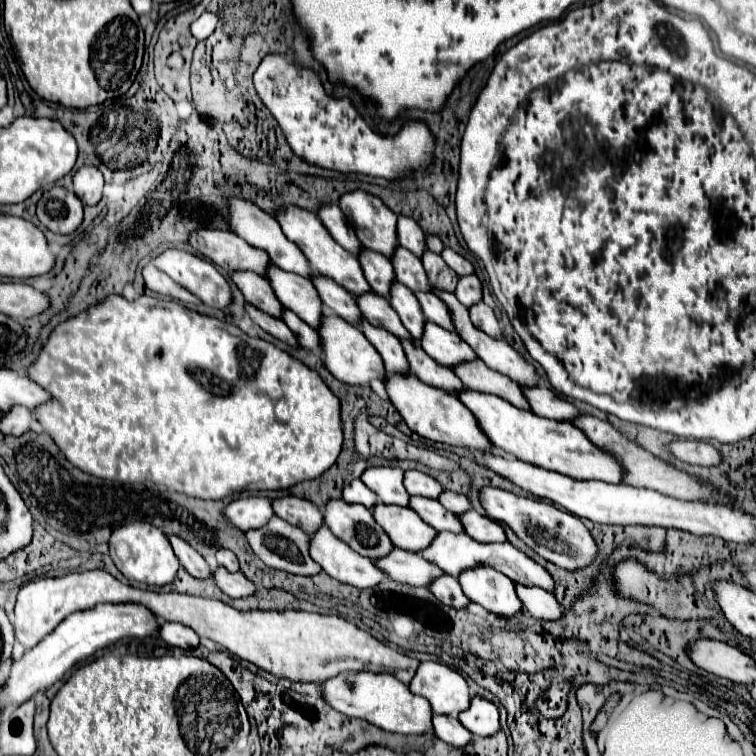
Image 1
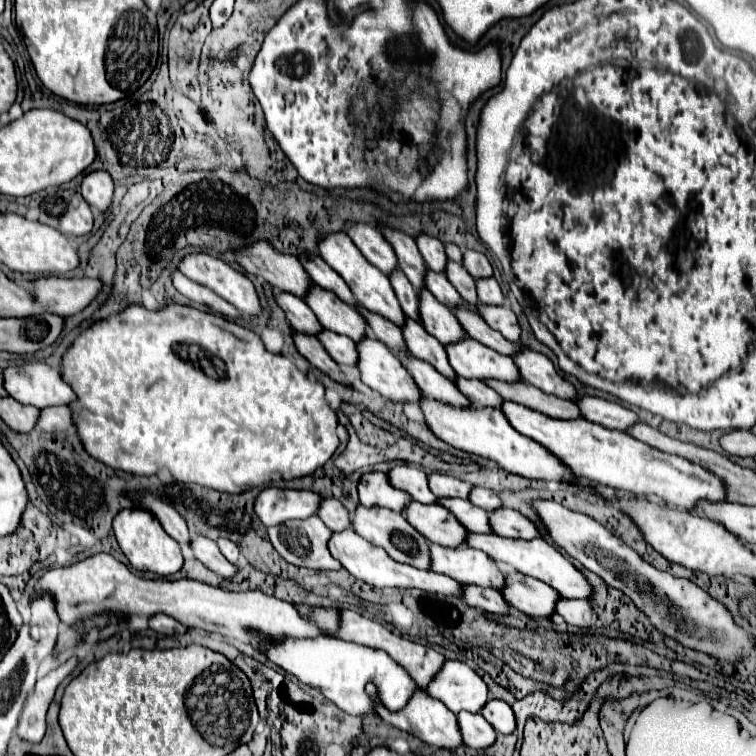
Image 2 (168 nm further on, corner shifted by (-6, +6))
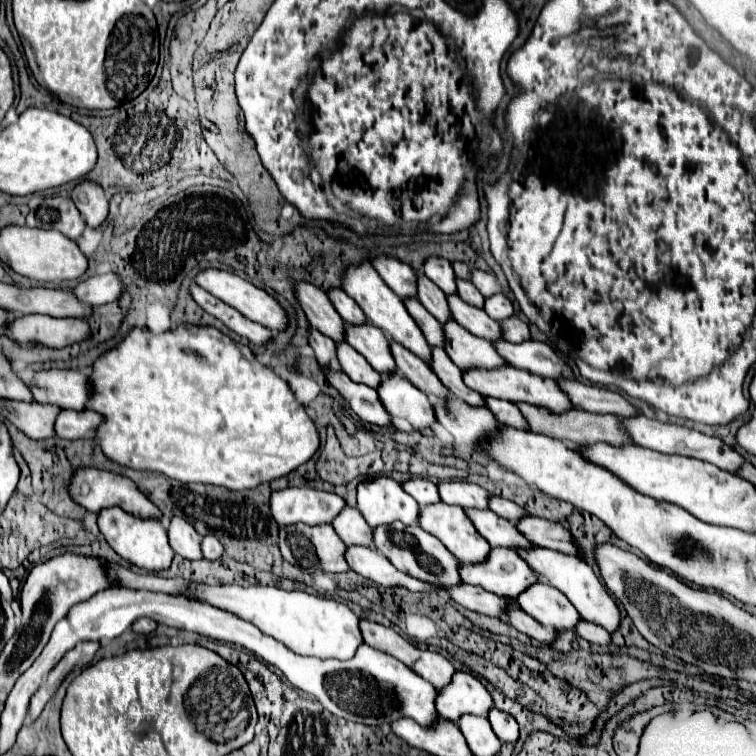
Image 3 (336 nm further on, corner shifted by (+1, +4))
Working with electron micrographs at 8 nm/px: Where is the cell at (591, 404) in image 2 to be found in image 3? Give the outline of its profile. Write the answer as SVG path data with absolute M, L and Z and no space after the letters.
M644 415L632 417L628 421L620 419L620 421L624 423L624 427L632 435L632 439L642 447L648 447L648 449L654 449L654 451L660 451L660 453L668 453L668 455L686 455L686 457L694 457L694 459L704 459L704 461L714 463L720 469L730 471L730 473L736 473L744 465L744 457L738 451L734 451L730 445L726 445L722 439L718 439L718 437L708 437L708 435L704 435L700 431L680 427L680 425L660 423L656 419L644 417Z

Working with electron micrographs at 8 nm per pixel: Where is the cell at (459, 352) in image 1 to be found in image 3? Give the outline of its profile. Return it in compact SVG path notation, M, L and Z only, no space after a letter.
M510 367L508 369L492 369L492 373L464 373L464 383L478 391L480 395L484 397L494 397L494 399L504 399L504 401L510 401L510 403L528 403L528 405L536 405L536 407L542 407L542 409L548 409L550 413L554 415L562 415L570 409L574 409L574 405L570 403L568 395L560 389L560 385L552 379L542 379L542 377L536 377L536 375L528 375L526 371L522 369L516 369L516 367Z

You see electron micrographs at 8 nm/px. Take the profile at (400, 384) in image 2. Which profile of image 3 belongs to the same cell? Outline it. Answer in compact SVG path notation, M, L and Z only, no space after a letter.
M398 373L384 377L378 395L392 417L406 419L414 429L422 431L424 435L432 433L432 425L436 421L434 407L420 389L410 385L408 379Z

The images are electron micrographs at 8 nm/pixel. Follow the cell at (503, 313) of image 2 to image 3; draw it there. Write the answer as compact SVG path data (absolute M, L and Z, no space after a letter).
M510 317L502 325L504 325L504 337L506 337L506 341L510 341L510 343L522 343L522 341L530 339L530 327L528 327L528 323L520 321L518 317Z

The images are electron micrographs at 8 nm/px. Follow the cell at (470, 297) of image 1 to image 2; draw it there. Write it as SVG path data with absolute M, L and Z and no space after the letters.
M481 277L475 281L477 285L477 295L479 295L479 301L487 303L487 305L503 305L505 303L505 297L501 293L501 287L499 283L495 281L495 277Z

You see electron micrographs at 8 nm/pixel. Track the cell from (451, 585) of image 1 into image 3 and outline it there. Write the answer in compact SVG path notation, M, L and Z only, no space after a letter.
M510 609L508 611L508 617L506 621L516 627L518 631L526 633L528 637L540 641L540 643L546 643L546 645L552 645L556 641L556 635L558 631L556 629L546 629L544 625L540 625L536 619L532 619L528 613L524 613L522 609Z

